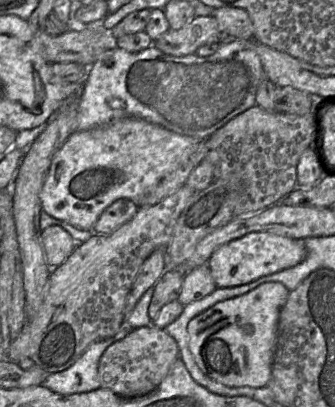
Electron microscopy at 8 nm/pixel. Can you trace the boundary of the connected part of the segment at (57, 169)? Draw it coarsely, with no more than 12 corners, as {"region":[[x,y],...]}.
{"region":[[134,117],[75,131],[43,211],[93,231],[118,199],[143,207],[198,140]]}

